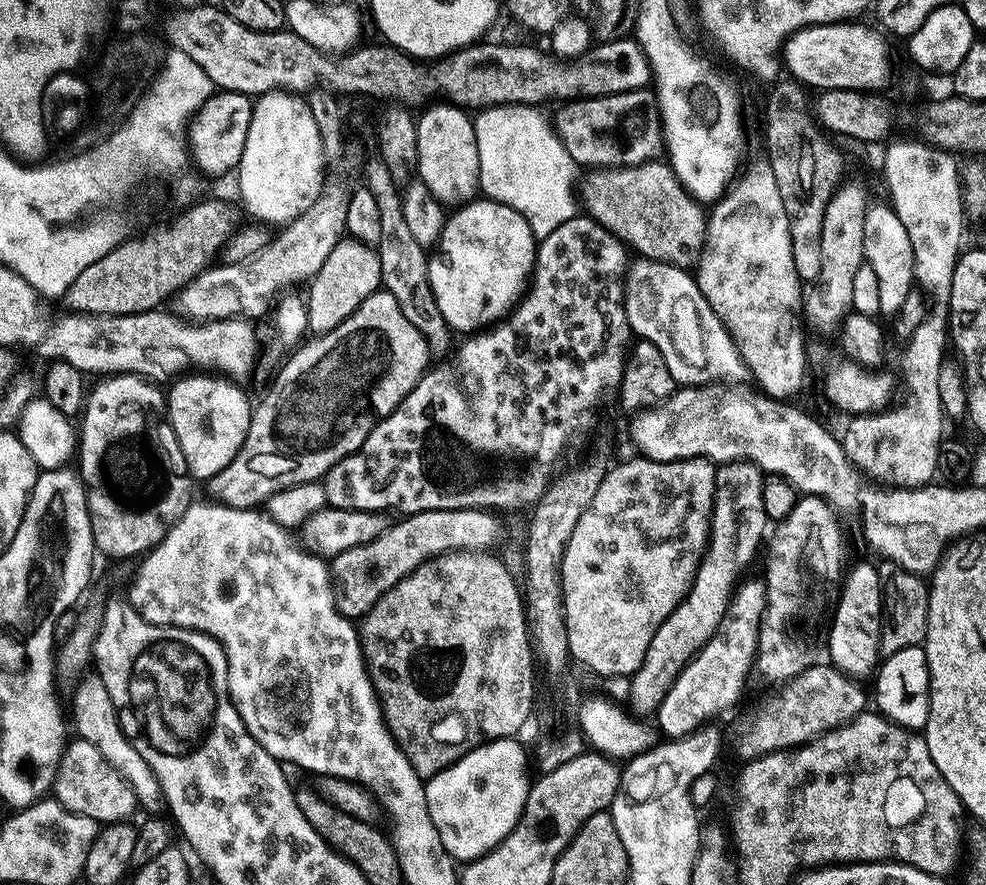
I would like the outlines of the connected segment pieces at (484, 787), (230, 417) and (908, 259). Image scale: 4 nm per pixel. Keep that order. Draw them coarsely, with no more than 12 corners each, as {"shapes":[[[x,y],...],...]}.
{"shapes":[[[519,739],[489,740],[427,777],[426,804],[456,862],[520,821]],[[219,374],[181,375],[166,420],[196,482],[234,462],[254,404]],[[887,203],[865,214],[864,263],[878,277],[880,316],[914,291],[910,234]]]}

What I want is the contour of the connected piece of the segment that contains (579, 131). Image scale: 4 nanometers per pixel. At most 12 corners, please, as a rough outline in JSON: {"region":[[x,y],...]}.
{"region":[[651,87],[559,105],[557,138],[585,169],[665,155]]}

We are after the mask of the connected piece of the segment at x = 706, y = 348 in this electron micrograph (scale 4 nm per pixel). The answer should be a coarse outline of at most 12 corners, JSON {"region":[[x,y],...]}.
{"region":[[636,258],[622,276],[633,333],[677,385],[745,379],[689,269]]}

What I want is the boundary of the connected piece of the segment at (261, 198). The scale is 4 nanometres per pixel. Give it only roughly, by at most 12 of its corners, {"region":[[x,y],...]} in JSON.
{"region":[[255,97],[238,165],[253,221],[280,226],[324,189],[308,100]]}

